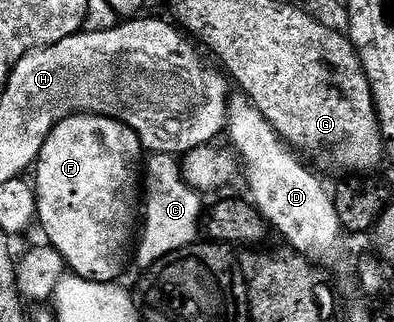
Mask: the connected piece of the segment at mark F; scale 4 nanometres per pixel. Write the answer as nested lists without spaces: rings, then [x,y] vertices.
[[[78,113],[54,127],[39,161],[34,166],[36,217],[44,228],[47,244],[62,255],[75,276],[103,285],[119,282],[124,264],[130,261],[130,246],[138,229],[138,198],[142,193],[142,146],[139,135],[114,118]]]

